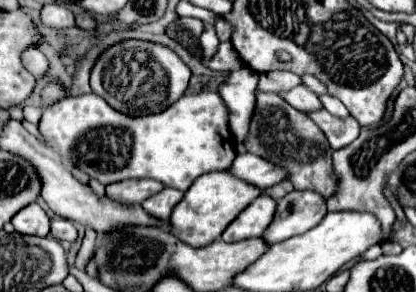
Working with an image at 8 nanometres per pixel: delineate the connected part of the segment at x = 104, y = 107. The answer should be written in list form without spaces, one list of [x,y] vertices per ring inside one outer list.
[[[208,90],[182,96],[166,110],[148,116],[126,116],[94,92],[68,96],[42,112],[38,130],[42,142],[56,148],[62,160],[104,186],[128,178],[152,178],[186,192],[198,176],[226,170],[236,156],[232,132],[228,132],[228,110],[218,92]]]

